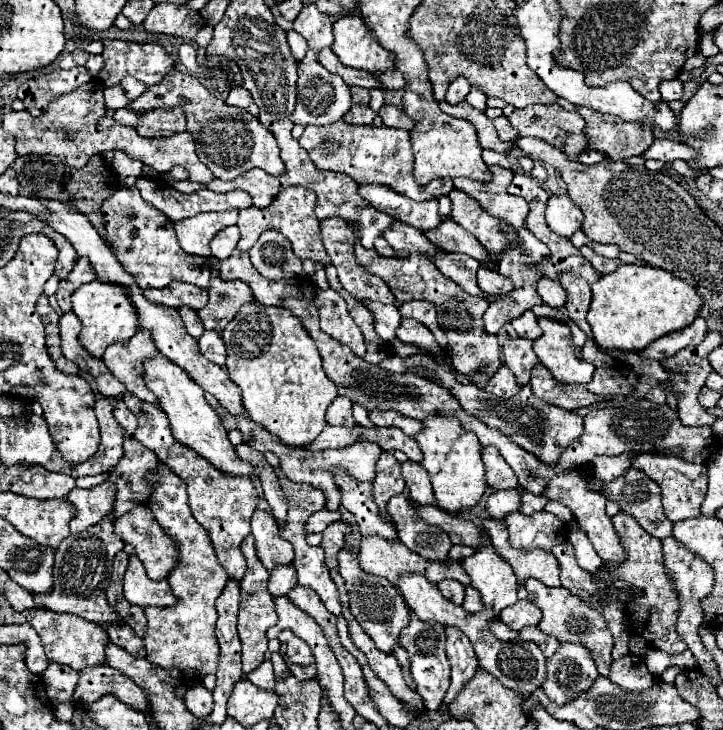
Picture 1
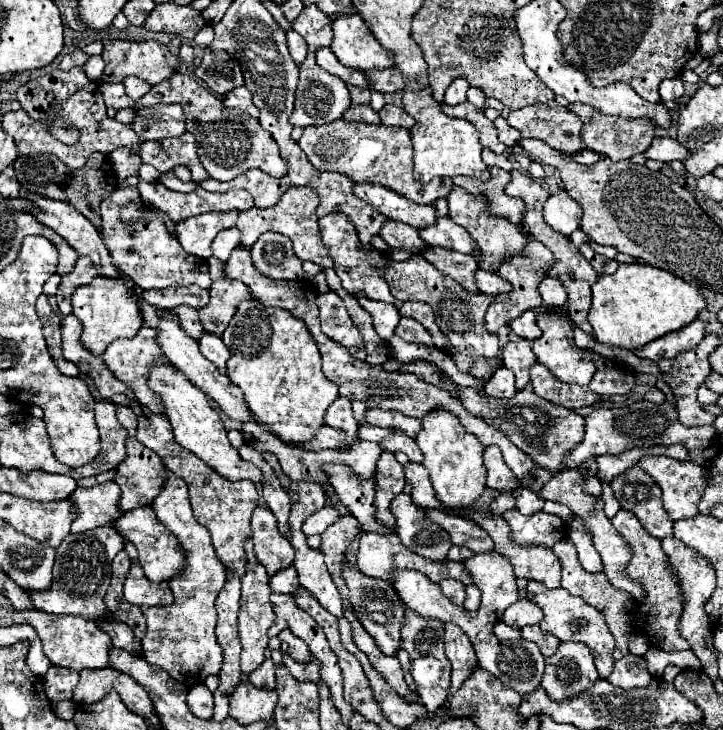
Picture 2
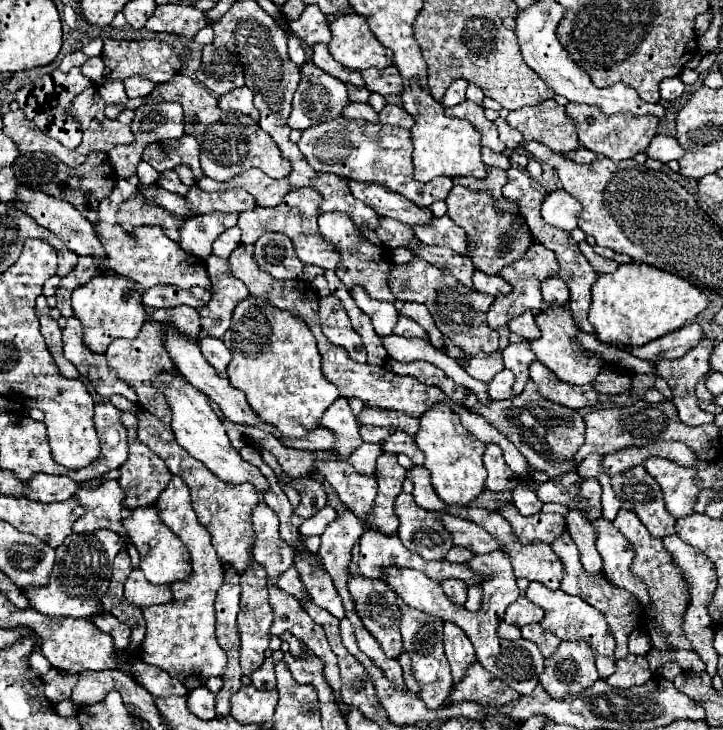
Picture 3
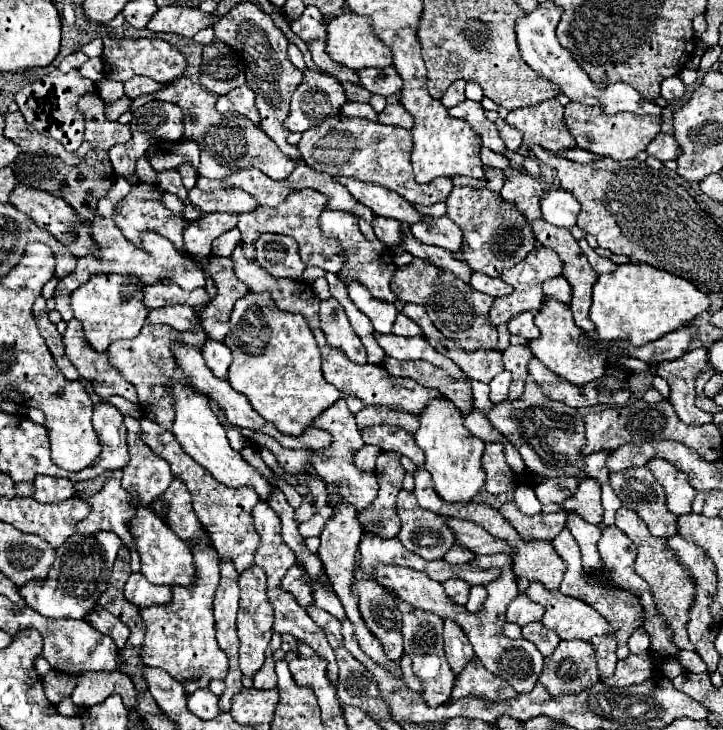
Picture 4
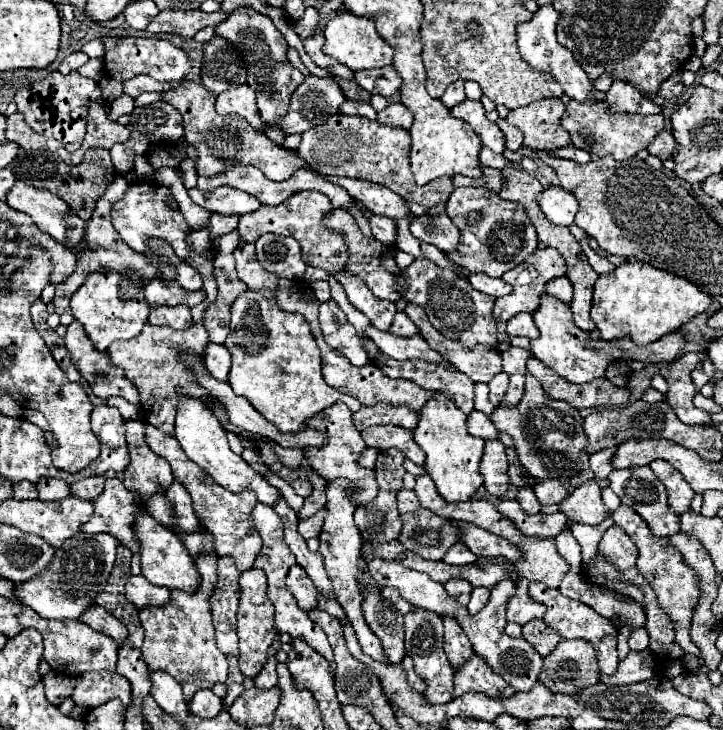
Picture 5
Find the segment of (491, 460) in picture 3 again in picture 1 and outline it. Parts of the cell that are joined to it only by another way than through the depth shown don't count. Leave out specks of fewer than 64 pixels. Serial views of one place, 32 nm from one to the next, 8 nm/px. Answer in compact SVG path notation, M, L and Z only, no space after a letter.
M486 446L482 450L482 460L486 466L486 482L494 490L506 490L506 488L518 488L518 478L512 472L512 468L506 464L506 460L500 456L500 452L492 446Z

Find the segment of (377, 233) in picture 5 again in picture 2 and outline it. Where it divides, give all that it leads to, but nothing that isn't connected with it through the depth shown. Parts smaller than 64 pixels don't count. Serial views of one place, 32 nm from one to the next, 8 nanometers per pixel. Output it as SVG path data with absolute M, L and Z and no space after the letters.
M388 220L384 228L380 228L380 238L390 246L390 248L406 248L414 254L426 248L426 244L420 240L416 228L408 224L400 224L396 220Z

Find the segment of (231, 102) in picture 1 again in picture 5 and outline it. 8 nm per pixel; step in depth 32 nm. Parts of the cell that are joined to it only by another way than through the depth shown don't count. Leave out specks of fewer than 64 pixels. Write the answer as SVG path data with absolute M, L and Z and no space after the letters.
M236 86L236 88L230 88L222 94L218 94L216 98L216 112L218 114L238 114L242 116L244 120L248 120L248 124L254 126L254 130L258 130L260 134L266 134L264 130L264 120L260 118L258 114L258 108L256 108L256 94L250 86Z

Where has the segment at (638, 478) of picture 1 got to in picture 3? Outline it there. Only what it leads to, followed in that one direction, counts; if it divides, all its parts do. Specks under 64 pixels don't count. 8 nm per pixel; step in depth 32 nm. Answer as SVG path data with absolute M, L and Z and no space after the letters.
M644 466L628 468L628 472L612 476L610 482L622 508L636 512L652 536L666 538L674 534L676 518L664 508L662 488Z

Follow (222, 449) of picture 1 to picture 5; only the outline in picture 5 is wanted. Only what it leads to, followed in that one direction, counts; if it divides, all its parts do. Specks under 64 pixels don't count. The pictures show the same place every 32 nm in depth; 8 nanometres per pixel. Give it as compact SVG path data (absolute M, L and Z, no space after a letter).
M182 396L180 404L178 404L178 416L176 416L176 438L182 446L182 450L188 454L188 458L192 462L196 462L204 472L208 472L216 484L220 484L222 488L238 494L244 490L252 490L258 496L258 502L266 504L266 506L276 506L280 502L280 492L276 488L272 488L264 476L260 476L258 472L254 472L244 460L242 456L234 454L228 446L228 438L226 438L226 430L220 426L218 418L212 416L210 408L204 406L200 400L190 398L190 396Z

